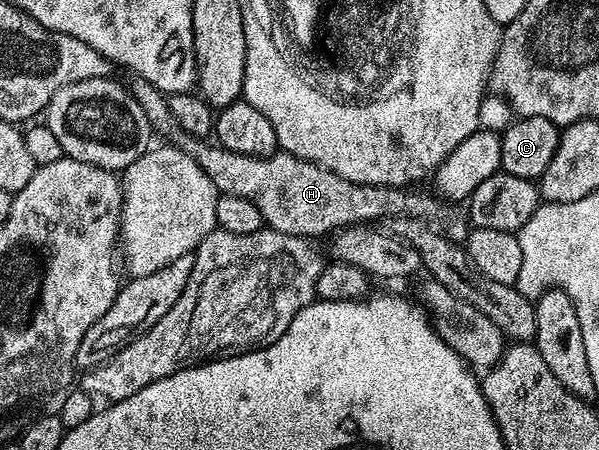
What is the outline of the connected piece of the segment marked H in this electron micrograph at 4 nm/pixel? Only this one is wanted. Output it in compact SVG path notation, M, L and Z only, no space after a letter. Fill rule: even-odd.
M131 77L129 81L130 95L136 104L140 104L140 108L144 108L144 116L148 116L151 131L155 135L163 134L166 137L163 139L169 145L192 156L192 160L204 168L208 180L212 180L219 195L231 194L252 200L252 204L260 208L263 223L271 230L279 230L297 238L318 240L321 234L333 235L344 226L378 224L387 218L412 216L459 244L465 243L470 234L470 219L461 205L418 190L422 188L360 184L344 180L344 176L336 176L336 172L285 152L267 158L253 158L240 156L240 152L228 152L213 141L193 138L184 132L184 128L180 128L180 124L176 124L176 120L172 120L167 95L143 78Z

